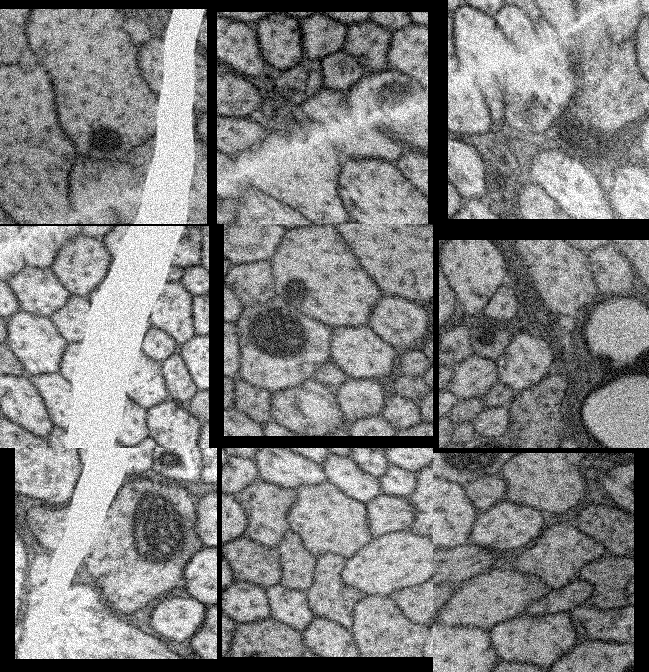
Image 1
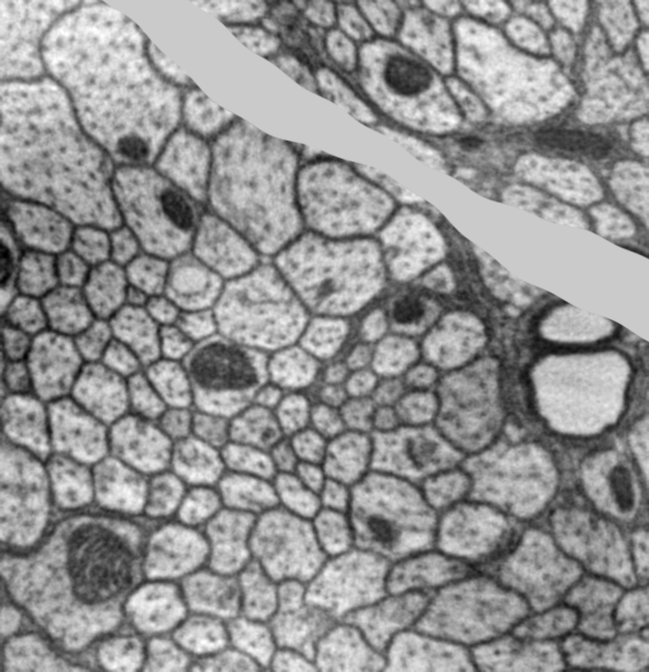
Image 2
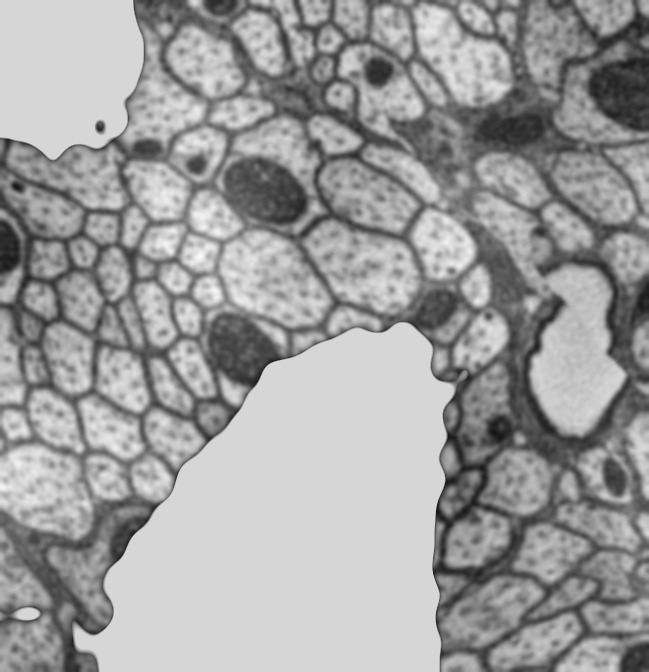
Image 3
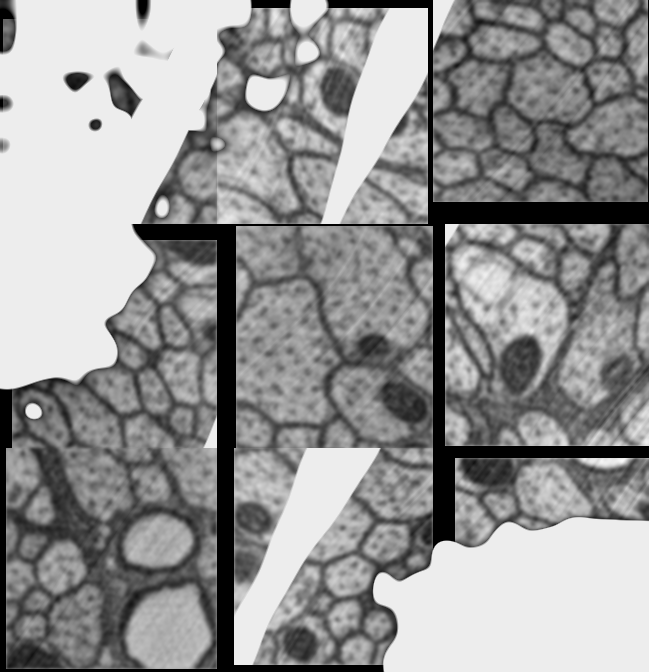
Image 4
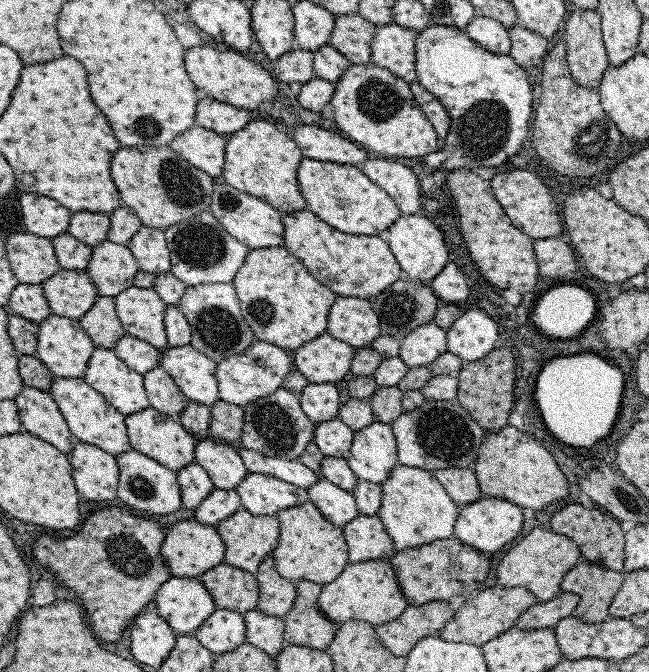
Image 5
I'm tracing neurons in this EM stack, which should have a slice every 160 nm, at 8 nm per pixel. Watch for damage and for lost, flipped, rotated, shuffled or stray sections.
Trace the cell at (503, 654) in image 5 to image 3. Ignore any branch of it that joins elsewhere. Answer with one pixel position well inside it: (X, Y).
(533, 645)

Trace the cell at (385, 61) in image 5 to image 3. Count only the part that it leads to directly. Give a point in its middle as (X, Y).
(390, 27)

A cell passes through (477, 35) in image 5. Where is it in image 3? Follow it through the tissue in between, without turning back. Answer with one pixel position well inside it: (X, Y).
(477, 19)

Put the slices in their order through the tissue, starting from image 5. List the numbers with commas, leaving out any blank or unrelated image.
5, 4, 1, 2, 3

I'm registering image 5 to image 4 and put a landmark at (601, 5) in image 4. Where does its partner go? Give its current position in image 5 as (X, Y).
(356, 456)

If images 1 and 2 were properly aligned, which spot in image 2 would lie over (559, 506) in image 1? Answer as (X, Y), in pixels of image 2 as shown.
(533, 514)

